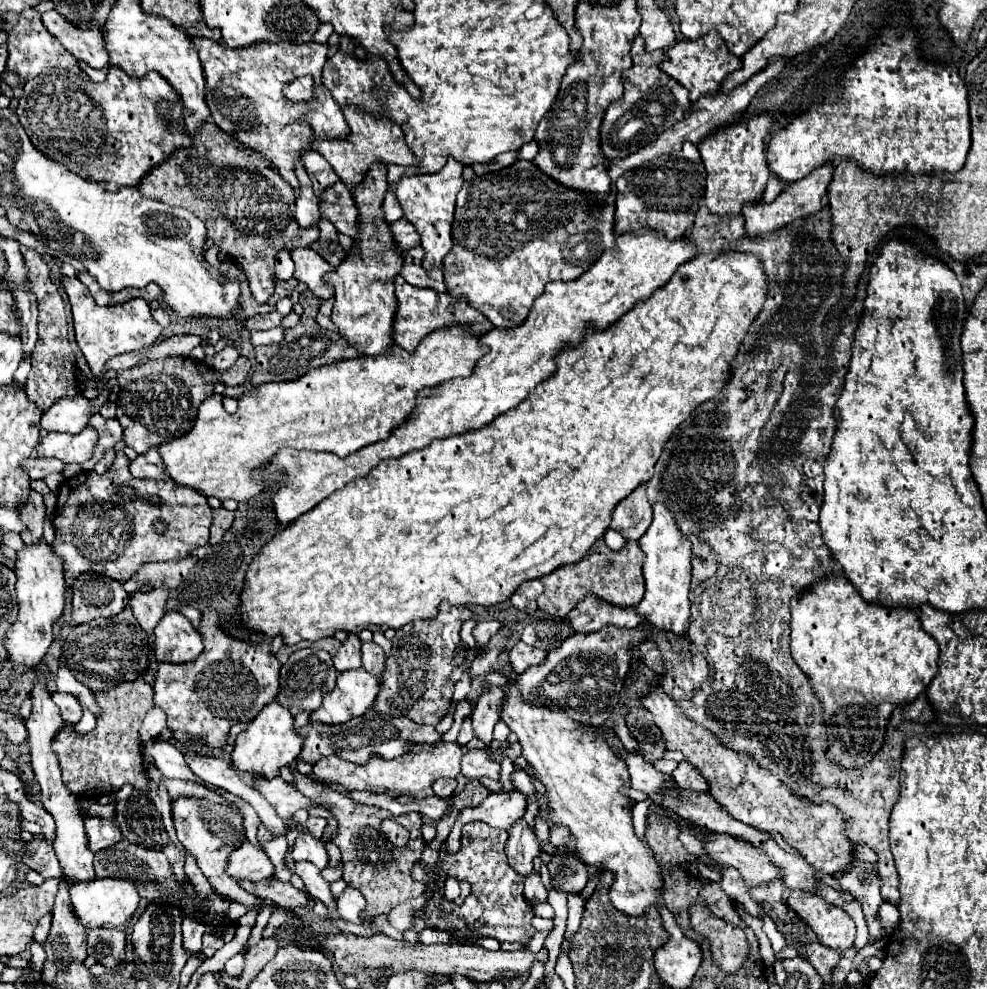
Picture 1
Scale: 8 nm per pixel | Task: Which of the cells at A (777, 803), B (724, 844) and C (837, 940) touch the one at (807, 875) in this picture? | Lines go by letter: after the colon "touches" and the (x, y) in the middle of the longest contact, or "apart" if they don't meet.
A: touches (806, 861)
B: touches (773, 862)
C: touches (804, 891)

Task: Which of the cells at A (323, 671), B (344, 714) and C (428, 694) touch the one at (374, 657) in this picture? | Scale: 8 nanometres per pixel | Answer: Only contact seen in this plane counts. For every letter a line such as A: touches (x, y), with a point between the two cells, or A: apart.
A: apart
B: touches (369, 671)
C: touches (385, 664)

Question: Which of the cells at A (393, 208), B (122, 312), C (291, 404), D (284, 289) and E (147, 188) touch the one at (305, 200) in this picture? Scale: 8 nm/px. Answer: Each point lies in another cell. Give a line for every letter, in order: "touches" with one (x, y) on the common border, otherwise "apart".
A: apart
B: apart
C: apart
D: apart
E: touches (294, 215)

